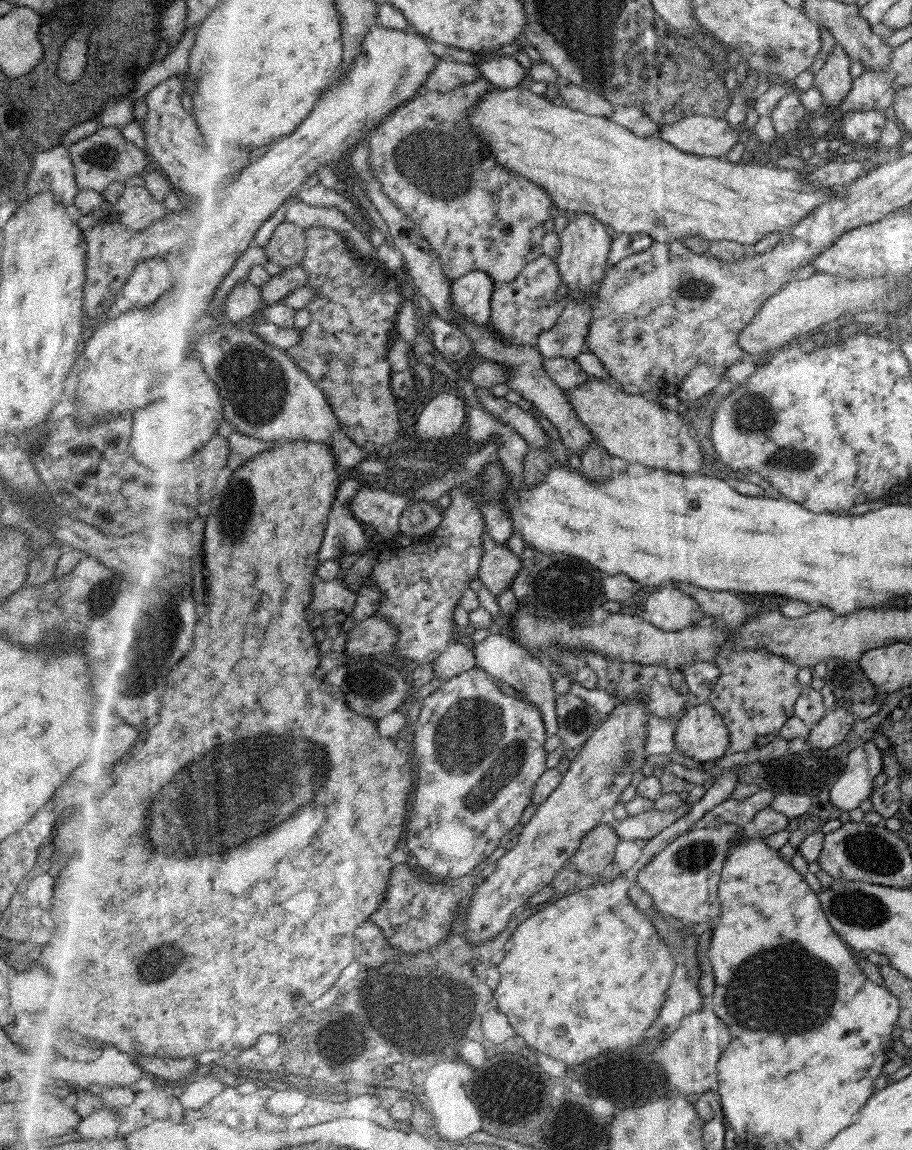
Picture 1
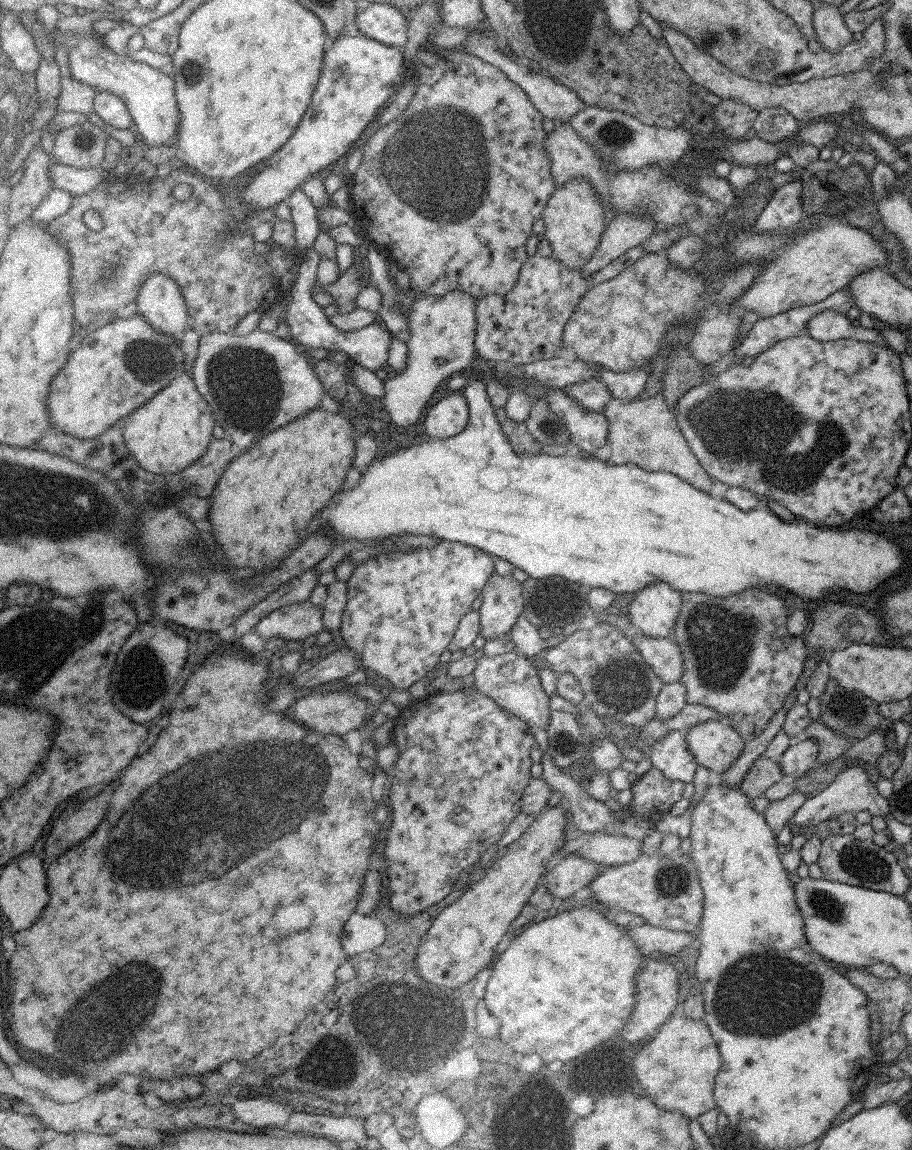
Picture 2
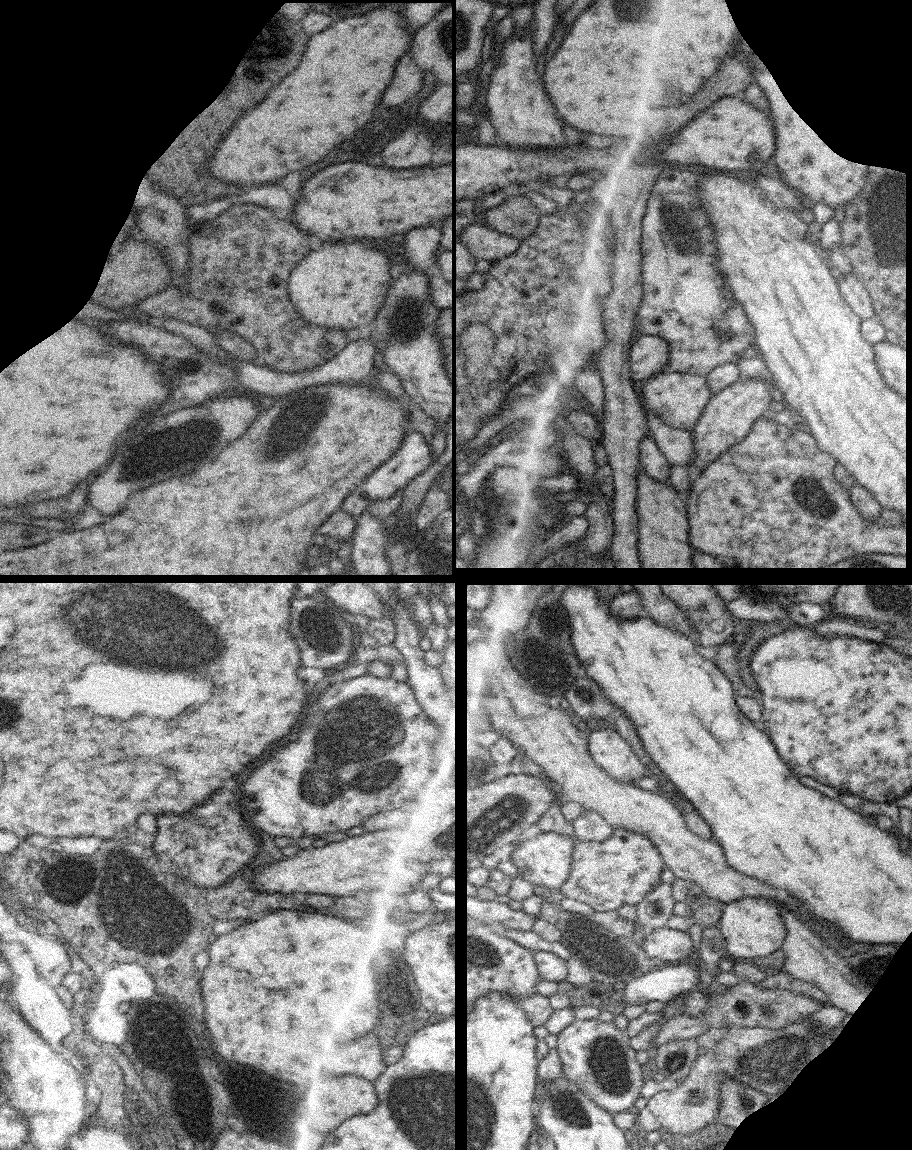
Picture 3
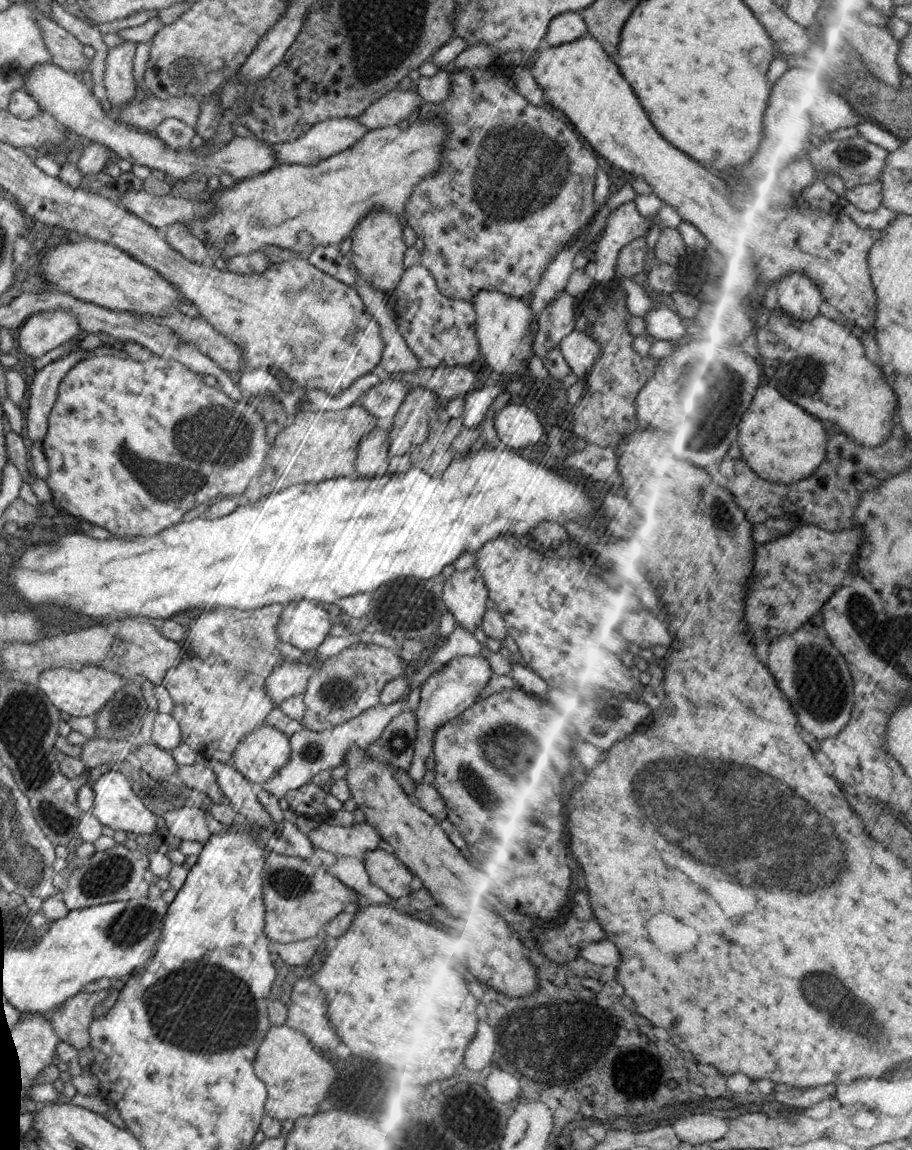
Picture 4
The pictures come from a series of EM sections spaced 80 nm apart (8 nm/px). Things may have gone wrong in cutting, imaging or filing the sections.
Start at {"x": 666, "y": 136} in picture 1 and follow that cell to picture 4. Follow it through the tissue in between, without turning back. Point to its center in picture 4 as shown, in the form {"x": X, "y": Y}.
{"x": 61, "y": 95}

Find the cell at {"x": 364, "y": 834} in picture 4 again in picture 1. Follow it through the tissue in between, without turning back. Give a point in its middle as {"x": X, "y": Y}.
{"x": 645, "y": 827}

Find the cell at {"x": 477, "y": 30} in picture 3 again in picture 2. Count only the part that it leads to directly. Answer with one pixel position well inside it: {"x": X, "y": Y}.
{"x": 84, "y": 146}

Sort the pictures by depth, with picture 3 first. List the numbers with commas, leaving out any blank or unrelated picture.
3, 1, 4, 2

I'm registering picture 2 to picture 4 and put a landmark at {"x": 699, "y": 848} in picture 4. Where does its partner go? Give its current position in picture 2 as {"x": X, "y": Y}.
{"x": 266, "y": 833}

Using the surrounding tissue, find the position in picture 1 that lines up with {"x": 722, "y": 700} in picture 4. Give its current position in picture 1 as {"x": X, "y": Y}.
{"x": 241, "y": 676}

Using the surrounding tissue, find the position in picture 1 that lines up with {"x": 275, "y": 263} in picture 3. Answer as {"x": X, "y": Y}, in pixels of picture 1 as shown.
{"x": 114, "y": 444}

